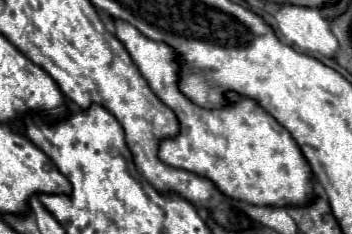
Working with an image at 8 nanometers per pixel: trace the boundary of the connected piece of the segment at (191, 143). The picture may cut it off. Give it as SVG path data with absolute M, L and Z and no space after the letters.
M115 19L113 25L115 25L115 37L125 45L127 53L139 67L141 75L145 77L153 93L179 119L179 133L159 143L159 159L163 163L177 167L177 169L191 171L199 177L205 177L213 181L215 187L223 195L243 199L253 205L285 207L285 205L305 205L311 201L315 191L311 183L313 171L309 163L301 155L301 149L297 147L297 143L293 143L293 137L289 135L289 131L285 131L285 127L281 127L263 107L257 107L253 99L241 99L241 95L237 95L235 91L233 95L229 95L229 103L225 103L225 107L219 107L219 109L197 107L197 103L193 103L191 99L185 99L185 95L181 95L181 89L177 87L177 63L173 63L173 47L169 47L167 43L153 43L153 39L145 39L145 35L137 31L137 27L129 27L129 23L121 23L121 19Z

